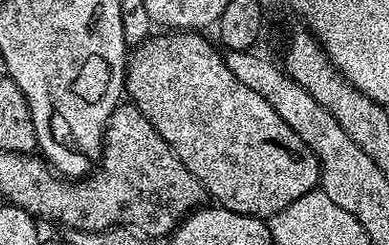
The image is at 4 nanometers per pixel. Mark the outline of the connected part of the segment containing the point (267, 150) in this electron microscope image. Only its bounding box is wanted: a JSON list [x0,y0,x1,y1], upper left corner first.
[125,32,321,220]

